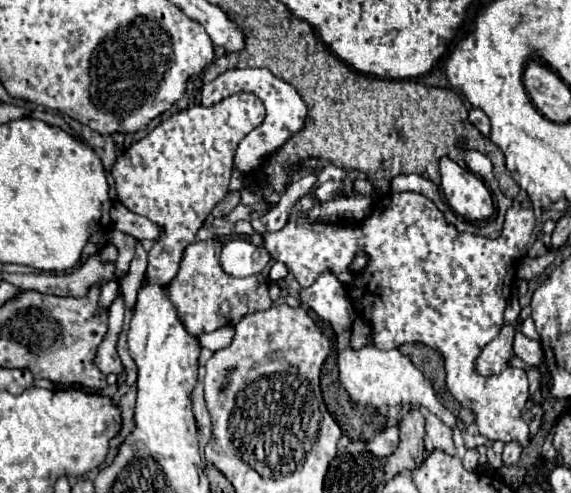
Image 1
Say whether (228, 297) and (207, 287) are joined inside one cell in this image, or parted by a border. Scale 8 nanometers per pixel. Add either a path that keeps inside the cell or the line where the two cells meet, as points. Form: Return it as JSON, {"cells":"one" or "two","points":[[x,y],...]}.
{"cells":"one","points":[[228,295],[220,300]]}

